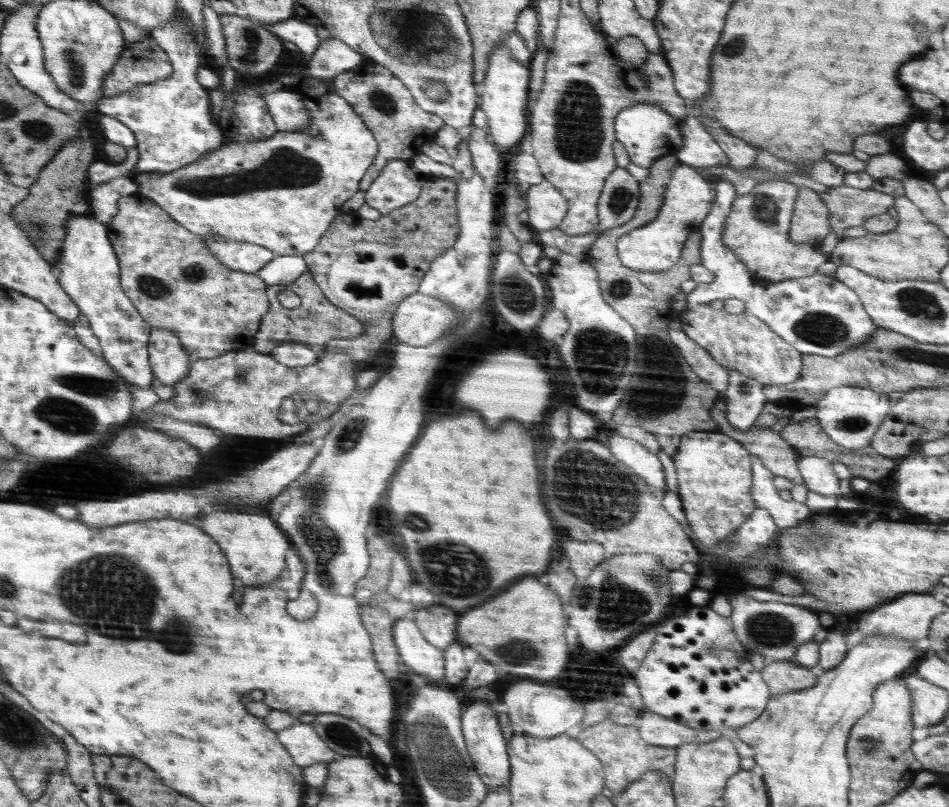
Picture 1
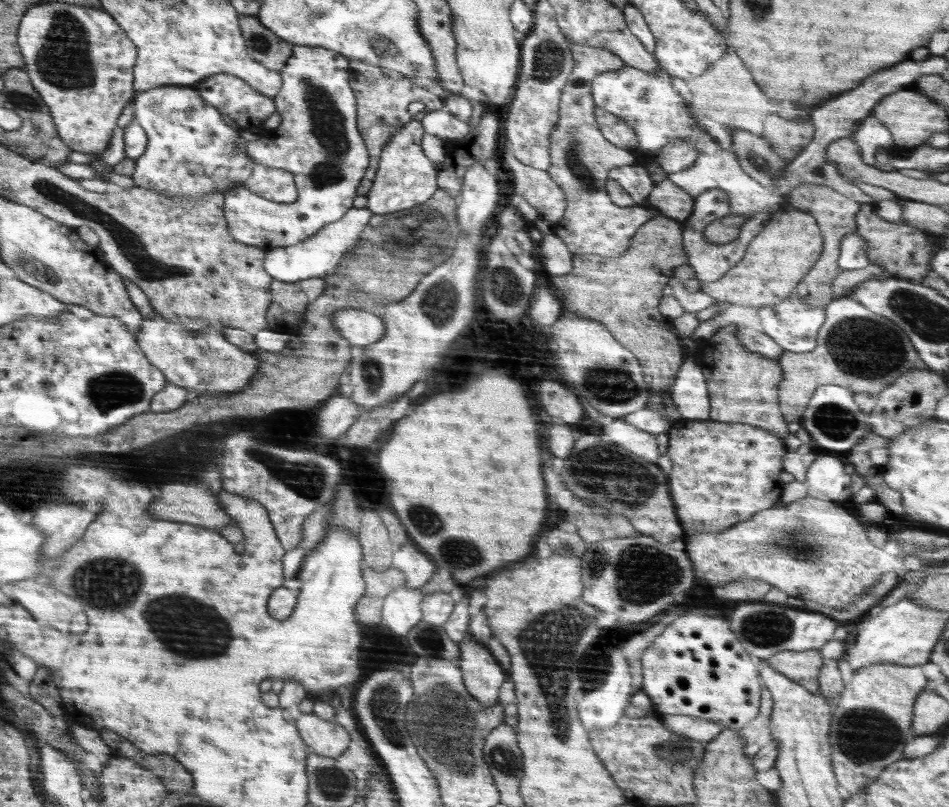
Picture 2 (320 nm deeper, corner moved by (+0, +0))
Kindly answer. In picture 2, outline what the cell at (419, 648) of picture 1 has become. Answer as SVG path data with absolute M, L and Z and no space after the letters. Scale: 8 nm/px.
M402 585L385 596L381 618L392 630L392 634L406 636L406 633L422 621L420 608L423 593L420 589L409 589Z

